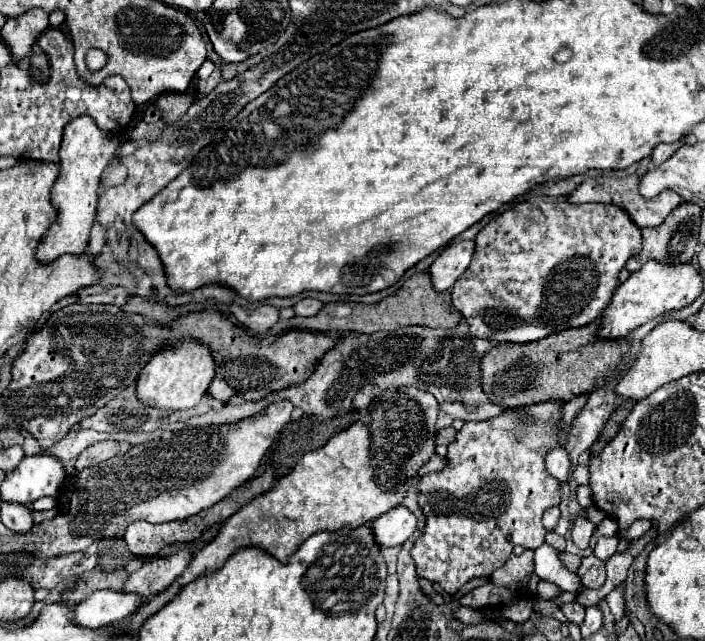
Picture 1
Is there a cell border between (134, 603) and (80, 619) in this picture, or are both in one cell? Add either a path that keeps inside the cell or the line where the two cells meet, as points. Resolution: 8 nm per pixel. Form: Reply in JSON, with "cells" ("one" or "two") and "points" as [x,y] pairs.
{"cells":"one","points":[[107,615]]}

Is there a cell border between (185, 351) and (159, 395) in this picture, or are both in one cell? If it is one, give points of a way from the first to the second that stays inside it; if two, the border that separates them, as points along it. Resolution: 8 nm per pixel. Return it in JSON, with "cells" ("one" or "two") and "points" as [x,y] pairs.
{"cells":"one","points":[[175,368]]}

